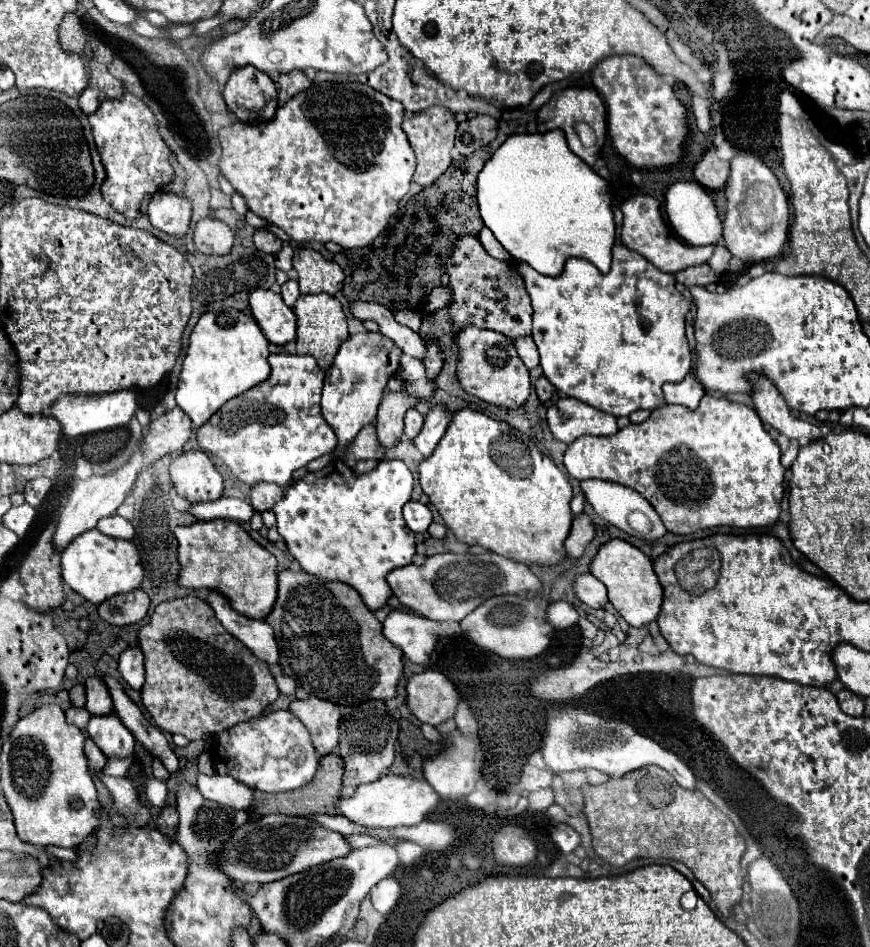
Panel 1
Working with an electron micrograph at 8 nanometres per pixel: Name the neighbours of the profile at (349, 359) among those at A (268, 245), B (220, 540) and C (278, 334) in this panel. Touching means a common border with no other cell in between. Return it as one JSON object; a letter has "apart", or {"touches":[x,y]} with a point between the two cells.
{"A":"apart","B":"apart","C":"apart"}

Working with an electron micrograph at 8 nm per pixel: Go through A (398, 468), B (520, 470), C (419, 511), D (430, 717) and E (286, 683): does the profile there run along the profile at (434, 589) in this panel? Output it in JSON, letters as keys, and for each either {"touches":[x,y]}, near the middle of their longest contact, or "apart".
{"A":{"touches":[390,571]},"B":{"touches":[509,558]},"C":"apart","D":"apart","E":"apart"}

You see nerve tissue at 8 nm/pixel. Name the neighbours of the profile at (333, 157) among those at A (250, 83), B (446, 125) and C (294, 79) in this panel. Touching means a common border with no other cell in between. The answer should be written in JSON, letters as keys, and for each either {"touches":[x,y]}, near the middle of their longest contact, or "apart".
{"A":{"touches":[256,119]},"B":{"touches":[409,145]},"C":{"touches":[302,91]}}

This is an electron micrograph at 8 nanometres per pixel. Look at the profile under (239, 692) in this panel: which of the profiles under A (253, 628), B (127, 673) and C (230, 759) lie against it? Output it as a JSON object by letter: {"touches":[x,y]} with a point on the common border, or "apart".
{"A":{"touches":[234,635]},"B":{"touches":[144,664]},"C":{"touches":[242,721]}}

